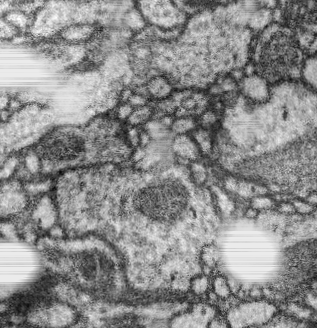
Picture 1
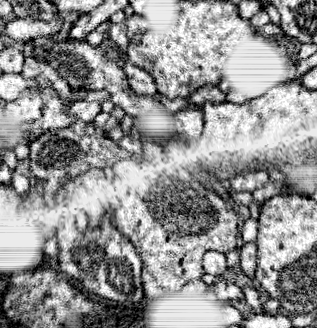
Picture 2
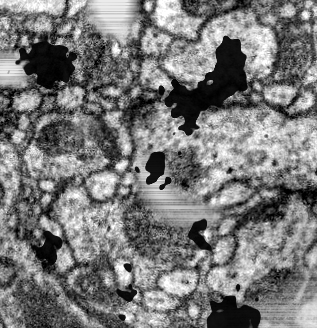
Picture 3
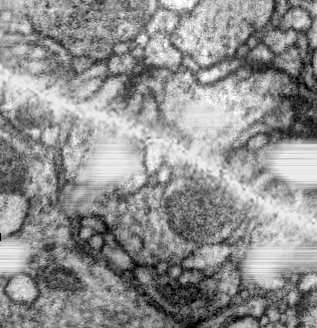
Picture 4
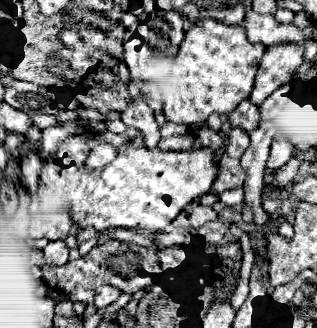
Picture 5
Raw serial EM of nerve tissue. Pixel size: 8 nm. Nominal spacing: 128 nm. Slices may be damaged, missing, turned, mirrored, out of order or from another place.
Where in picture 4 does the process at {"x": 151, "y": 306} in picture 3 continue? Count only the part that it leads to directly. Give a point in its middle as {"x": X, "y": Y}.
{"x": 189, "y": 278}

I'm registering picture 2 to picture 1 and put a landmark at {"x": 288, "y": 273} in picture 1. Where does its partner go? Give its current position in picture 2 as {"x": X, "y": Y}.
{"x": 314, "y": 280}

